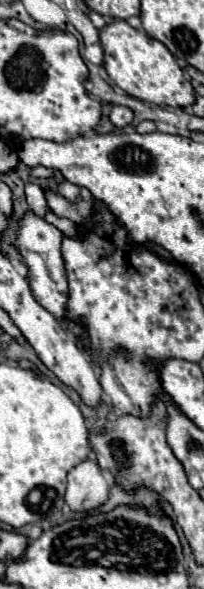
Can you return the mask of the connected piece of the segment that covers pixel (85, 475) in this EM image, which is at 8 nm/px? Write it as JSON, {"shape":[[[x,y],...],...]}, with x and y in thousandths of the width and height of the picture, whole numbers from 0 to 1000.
{"shape":[[[412,781],[333,801],[324,852],[353,866],[412,869],[520,852],[539,822],[500,808],[471,781]]]}

